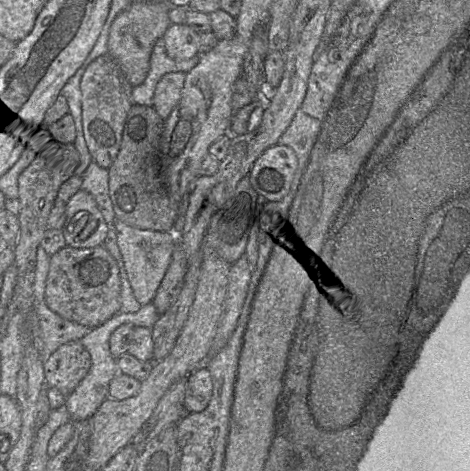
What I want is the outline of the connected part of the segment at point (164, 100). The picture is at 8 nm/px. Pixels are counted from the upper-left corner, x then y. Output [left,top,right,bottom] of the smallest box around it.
[153,72,186,119]

